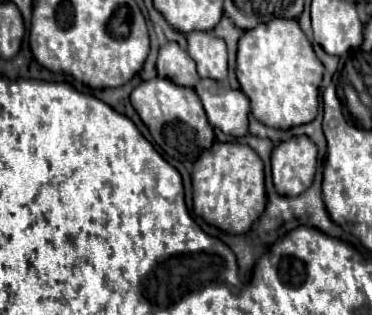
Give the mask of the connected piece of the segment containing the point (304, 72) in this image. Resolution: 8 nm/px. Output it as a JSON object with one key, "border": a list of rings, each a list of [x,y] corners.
{"border":[[[273,18],[267,24],[247,30],[239,40],[237,80],[251,100],[253,116],[265,126],[289,130],[309,124],[317,116],[323,64],[317,60],[307,36],[303,36],[297,20]]]}

